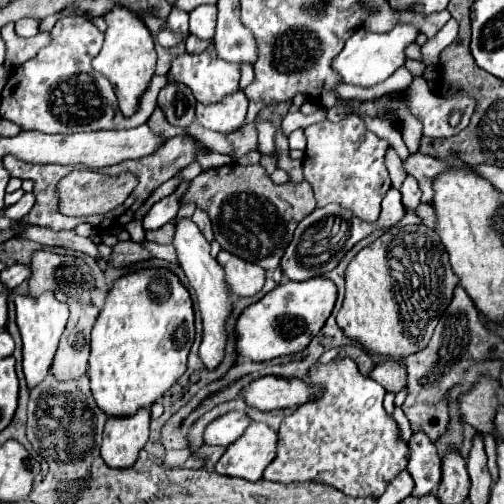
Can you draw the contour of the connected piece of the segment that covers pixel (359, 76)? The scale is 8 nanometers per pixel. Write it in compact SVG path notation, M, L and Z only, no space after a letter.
M398 23L388 33L368 33L368 31L360 29L346 41L342 53L332 61L332 69L344 79L344 83L364 85L364 87L376 85L380 81L388 79L396 69L400 69L404 65L404 61L406 61L404 49L416 41L418 33L420 31L410 23Z

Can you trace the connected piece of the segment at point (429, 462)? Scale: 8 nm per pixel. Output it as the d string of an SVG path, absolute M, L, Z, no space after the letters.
M414 433L410 439L410 461L406 471L414 479L412 497L424 497L438 489L442 479L442 461L434 443L424 433Z

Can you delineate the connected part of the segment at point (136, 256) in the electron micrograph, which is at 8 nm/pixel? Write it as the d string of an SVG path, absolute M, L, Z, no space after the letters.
M120 241L116 247L112 247L112 265L114 267L130 267L134 263L152 259L152 255L138 243L134 241Z

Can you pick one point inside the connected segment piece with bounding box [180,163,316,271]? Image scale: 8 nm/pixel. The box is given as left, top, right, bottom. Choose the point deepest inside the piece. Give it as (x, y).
(252, 217)

